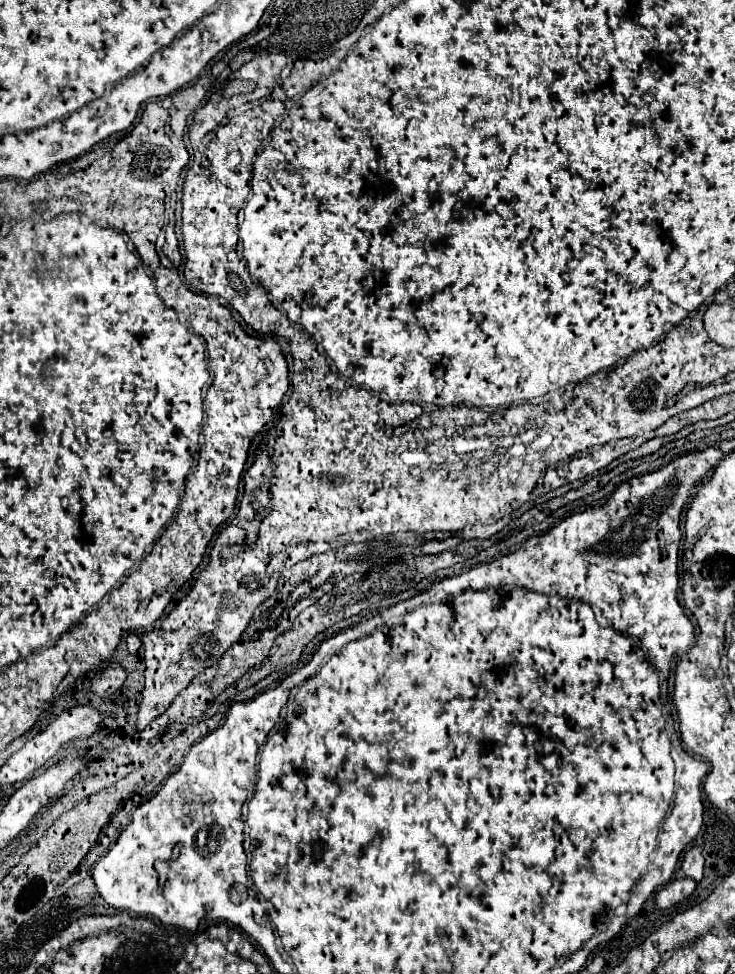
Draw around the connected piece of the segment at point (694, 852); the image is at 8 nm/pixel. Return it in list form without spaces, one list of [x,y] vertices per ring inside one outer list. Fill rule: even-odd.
[[[691,847],[685,853],[683,863],[681,863],[681,867],[685,871],[685,877],[691,877],[691,879],[699,879],[701,881],[703,879],[703,863],[705,863],[705,859],[703,859],[701,847]]]

